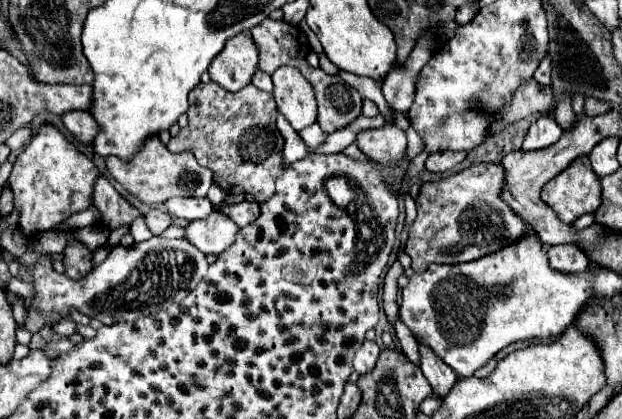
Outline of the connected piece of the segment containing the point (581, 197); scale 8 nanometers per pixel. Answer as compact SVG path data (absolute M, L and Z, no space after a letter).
M578 157L542 187L542 201L552 207L564 223L592 213L600 205L600 179L594 175L588 157Z

